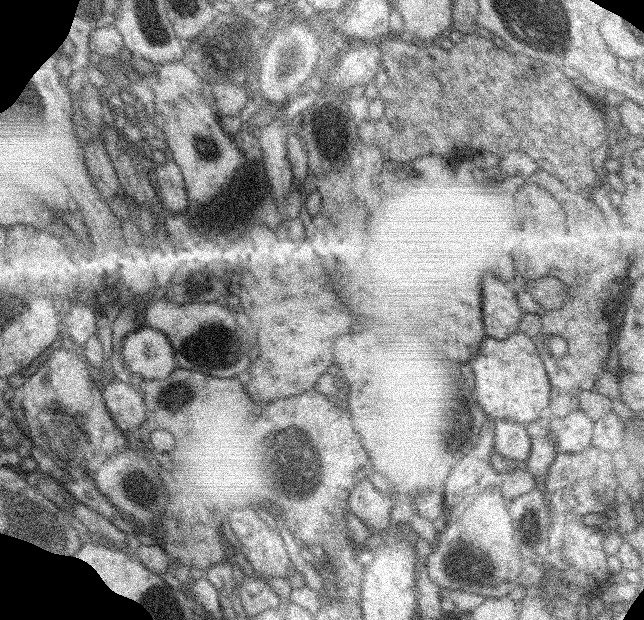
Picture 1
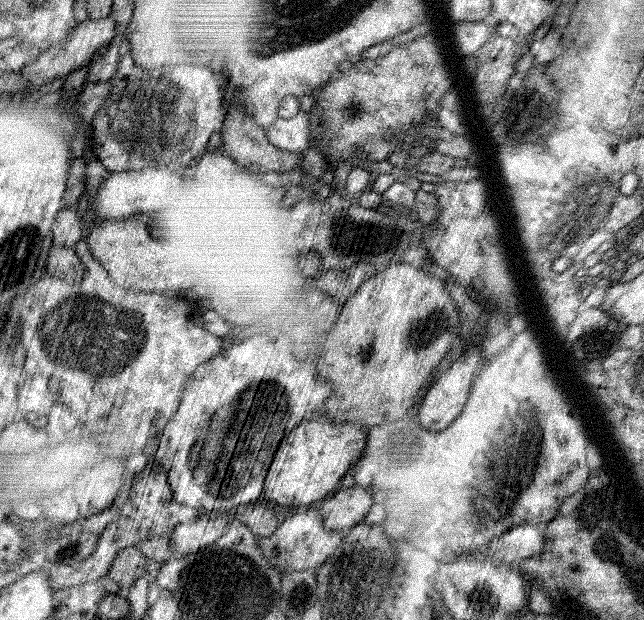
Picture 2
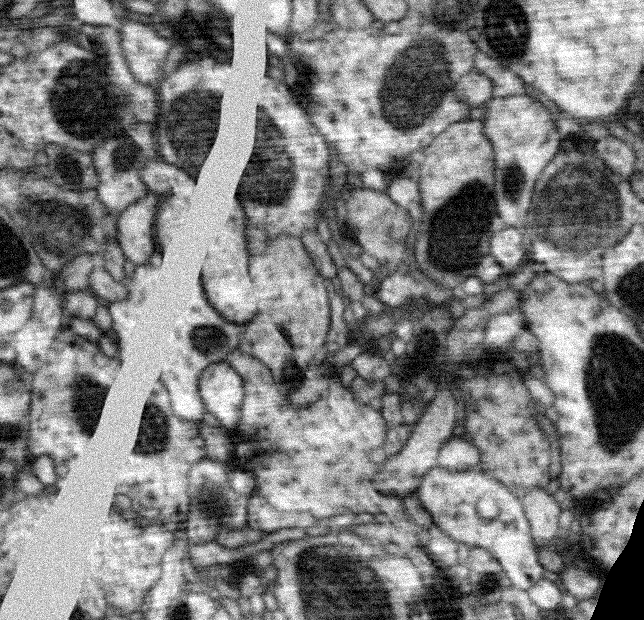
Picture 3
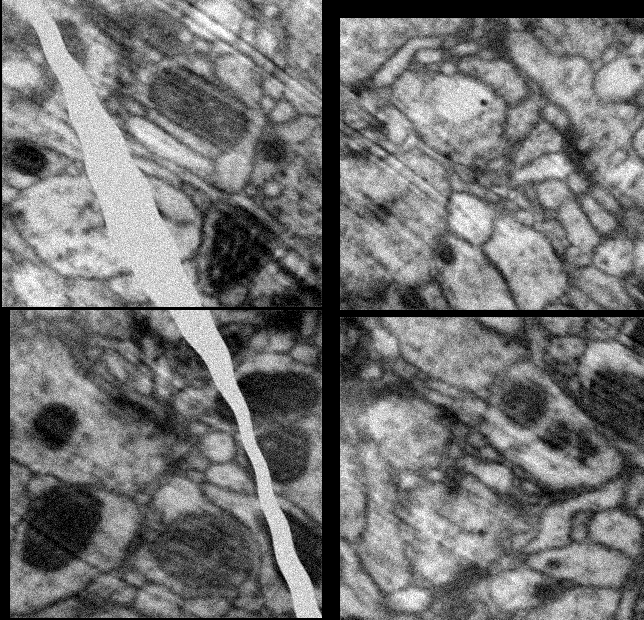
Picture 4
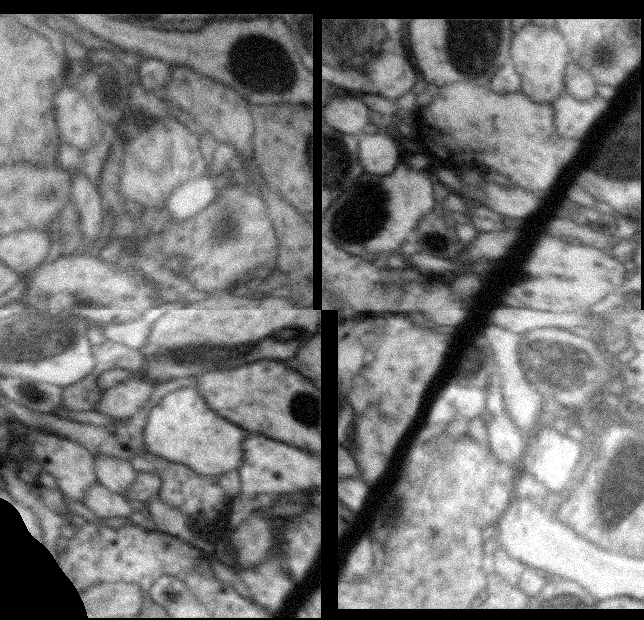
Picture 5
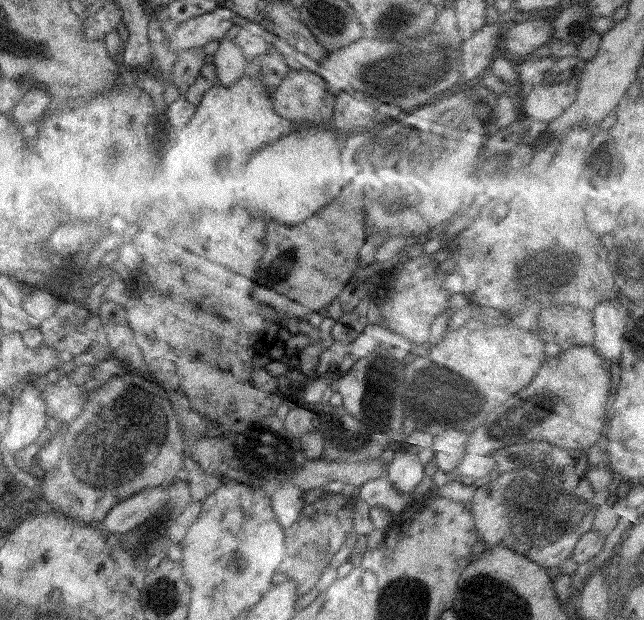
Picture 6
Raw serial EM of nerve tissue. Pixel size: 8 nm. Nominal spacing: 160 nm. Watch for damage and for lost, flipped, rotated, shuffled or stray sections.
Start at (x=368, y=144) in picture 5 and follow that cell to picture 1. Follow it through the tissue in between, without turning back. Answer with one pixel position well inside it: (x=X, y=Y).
(x=147, y=355)

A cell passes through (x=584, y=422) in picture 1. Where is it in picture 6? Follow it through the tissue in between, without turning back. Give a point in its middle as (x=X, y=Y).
(x=195, y=34)

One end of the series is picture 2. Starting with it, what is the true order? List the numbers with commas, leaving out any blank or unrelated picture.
2, 3, 6, 4, 5, 1

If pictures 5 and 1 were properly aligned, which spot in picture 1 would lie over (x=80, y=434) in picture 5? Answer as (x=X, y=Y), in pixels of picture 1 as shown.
(x=561, y=451)

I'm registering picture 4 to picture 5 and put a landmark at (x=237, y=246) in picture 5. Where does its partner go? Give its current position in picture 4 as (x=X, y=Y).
(x=424, y=438)

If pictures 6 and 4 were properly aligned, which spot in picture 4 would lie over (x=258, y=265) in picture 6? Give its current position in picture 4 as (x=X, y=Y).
(x=413, y=263)

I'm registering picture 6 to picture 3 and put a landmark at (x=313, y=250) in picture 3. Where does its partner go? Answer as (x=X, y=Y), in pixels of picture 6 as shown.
(x=345, y=271)

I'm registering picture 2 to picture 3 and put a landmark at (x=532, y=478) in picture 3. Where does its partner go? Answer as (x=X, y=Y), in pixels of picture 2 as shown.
(x=420, y=51)

